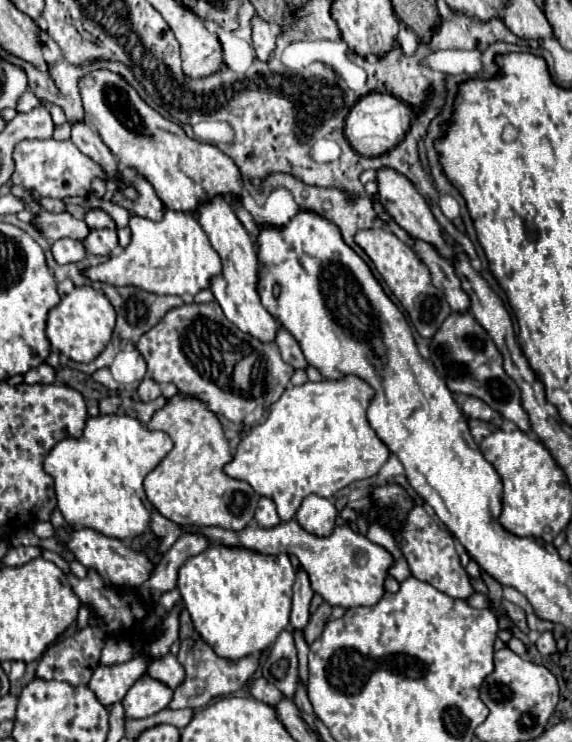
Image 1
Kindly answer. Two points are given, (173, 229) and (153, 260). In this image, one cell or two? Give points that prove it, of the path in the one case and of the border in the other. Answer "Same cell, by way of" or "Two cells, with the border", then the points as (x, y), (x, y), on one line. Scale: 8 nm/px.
Same cell, by way of (161, 227)

